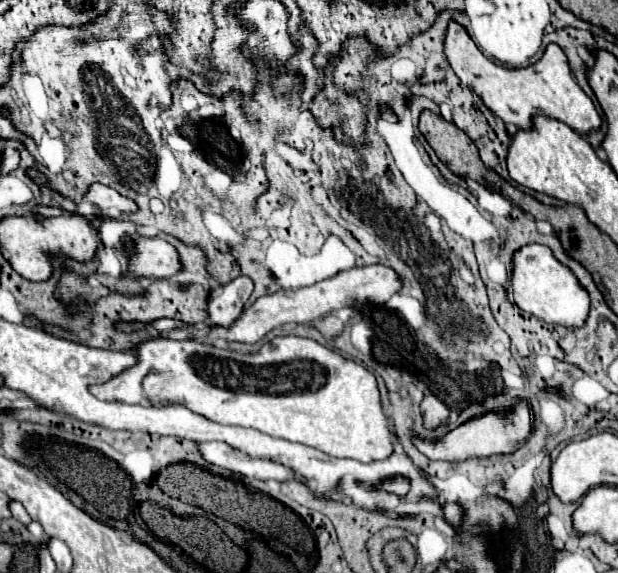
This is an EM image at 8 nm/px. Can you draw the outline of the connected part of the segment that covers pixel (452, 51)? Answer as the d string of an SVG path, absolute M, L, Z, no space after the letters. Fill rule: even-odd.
M449 24L445 38L445 56L459 80L471 92L475 92L483 100L483 104L505 122L507 128L531 130L535 116L555 118L581 136L587 136L589 132L601 128L601 116L593 100L571 78L567 56L557 44L549 44L543 58L535 66L513 70L485 58L469 38L465 28L461 28L459 24Z

